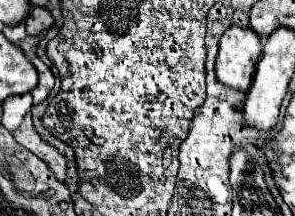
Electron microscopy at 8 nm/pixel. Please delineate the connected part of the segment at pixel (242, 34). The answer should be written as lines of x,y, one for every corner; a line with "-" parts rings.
228,27
220,39
220,51
216,57
218,81
232,89
246,91
252,83
260,53
260,35
252,33
250,27

